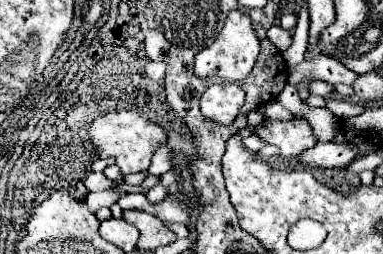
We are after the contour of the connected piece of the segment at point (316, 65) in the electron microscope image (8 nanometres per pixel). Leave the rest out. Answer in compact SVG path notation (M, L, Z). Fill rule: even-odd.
M319 54L303 60L296 67L289 68L287 83L296 86L306 79L322 80L328 84L338 84L338 82L352 84L356 80L356 74L331 56Z

